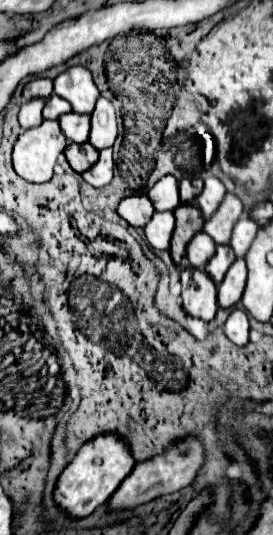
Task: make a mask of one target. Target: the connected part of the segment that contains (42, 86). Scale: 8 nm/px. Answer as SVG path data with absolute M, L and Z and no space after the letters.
M34 78L32 82L28 82L24 86L24 100L32 100L32 98L50 98L52 94L52 80L48 78Z

